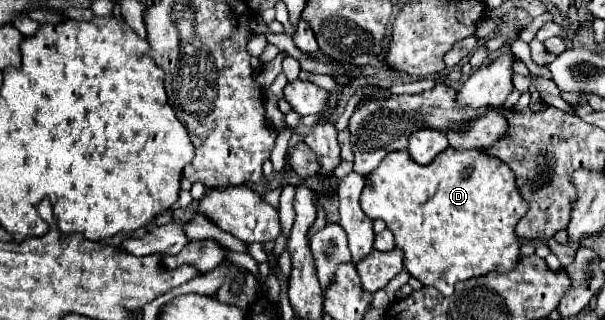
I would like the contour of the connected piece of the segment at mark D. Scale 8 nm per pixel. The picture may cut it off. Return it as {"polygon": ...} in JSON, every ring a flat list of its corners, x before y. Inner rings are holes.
{"polygon":[[446,148,432,164,420,166,406,150,398,150,390,152,380,166,368,174,368,180,370,186,366,184,360,196,364,214,372,220,382,218,386,222,386,228,394,234,396,248,404,252,404,270,424,286,432,286,442,296,450,296,458,280,488,272,508,272,518,264,520,246,514,226,528,212,528,204,520,198,516,178,504,162,482,154,480,150]]}

